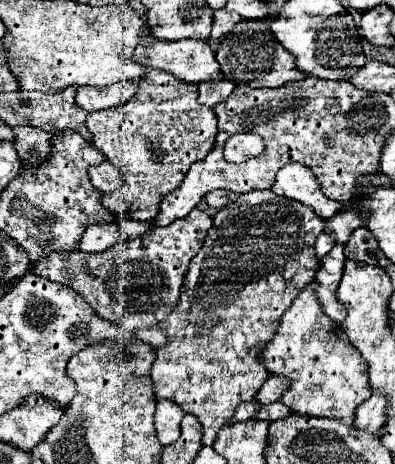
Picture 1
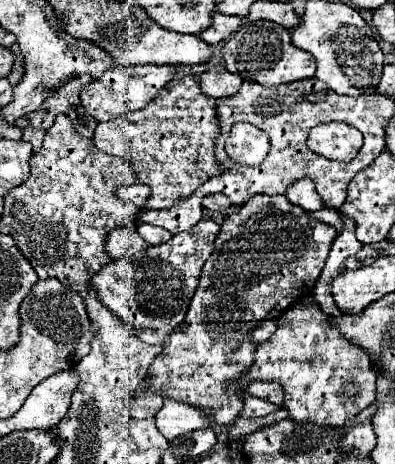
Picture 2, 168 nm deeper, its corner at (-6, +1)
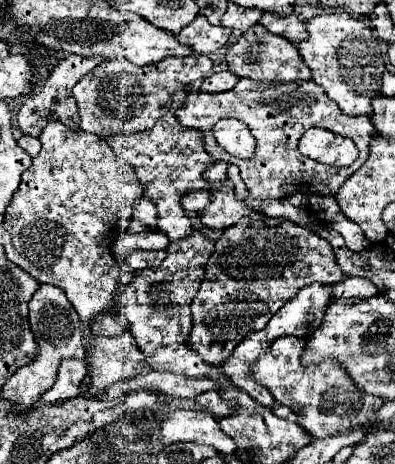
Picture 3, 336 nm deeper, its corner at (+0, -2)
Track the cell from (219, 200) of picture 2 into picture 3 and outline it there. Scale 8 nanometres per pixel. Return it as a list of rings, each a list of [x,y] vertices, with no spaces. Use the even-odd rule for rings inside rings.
[[[198,189],[198,191],[188,191],[184,197],[182,197],[182,207],[186,211],[202,211],[202,207],[206,207],[210,203],[210,193],[206,189]]]

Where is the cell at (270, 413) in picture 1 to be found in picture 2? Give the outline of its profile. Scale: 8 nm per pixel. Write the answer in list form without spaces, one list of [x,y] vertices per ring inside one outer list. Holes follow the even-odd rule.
[[[244,394],[244,418],[268,416],[268,414],[280,410],[280,408],[282,408],[282,406],[270,404],[268,400],[262,400],[262,398],[256,398],[256,396],[250,396],[250,394]]]

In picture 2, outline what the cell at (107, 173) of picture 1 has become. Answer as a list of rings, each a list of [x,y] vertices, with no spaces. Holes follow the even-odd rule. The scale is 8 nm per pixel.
[[[134,182],[130,186],[120,186],[116,188],[116,194],[126,200],[126,202],[132,202],[134,206],[142,208],[144,206],[144,200],[148,198],[148,188],[142,184],[142,182]]]

